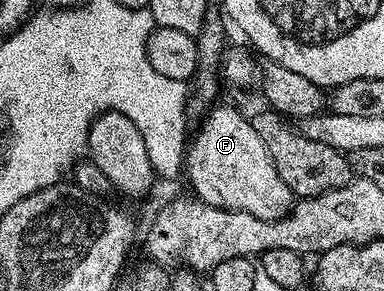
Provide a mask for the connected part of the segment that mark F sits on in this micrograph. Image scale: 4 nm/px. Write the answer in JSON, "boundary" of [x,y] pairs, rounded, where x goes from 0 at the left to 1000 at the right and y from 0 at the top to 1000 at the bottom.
{"boundary":[[[568,357],[555,368],[523,409],[526,436],[503,450],[484,509],[484,553],[479,560],[482,608],[495,608],[495,639],[518,694],[539,694],[544,708],[560,708],[576,722],[622,722],[646,729],[677,756],[708,756],[742,749],[755,732],[771,674],[729,619],[729,591],[719,591],[719,564],[708,564],[708,536],[698,536],[698,509],[677,467],[667,467],[667,440],[656,440],[651,405],[630,395],[625,381],[607,378],[599,364]]]}

